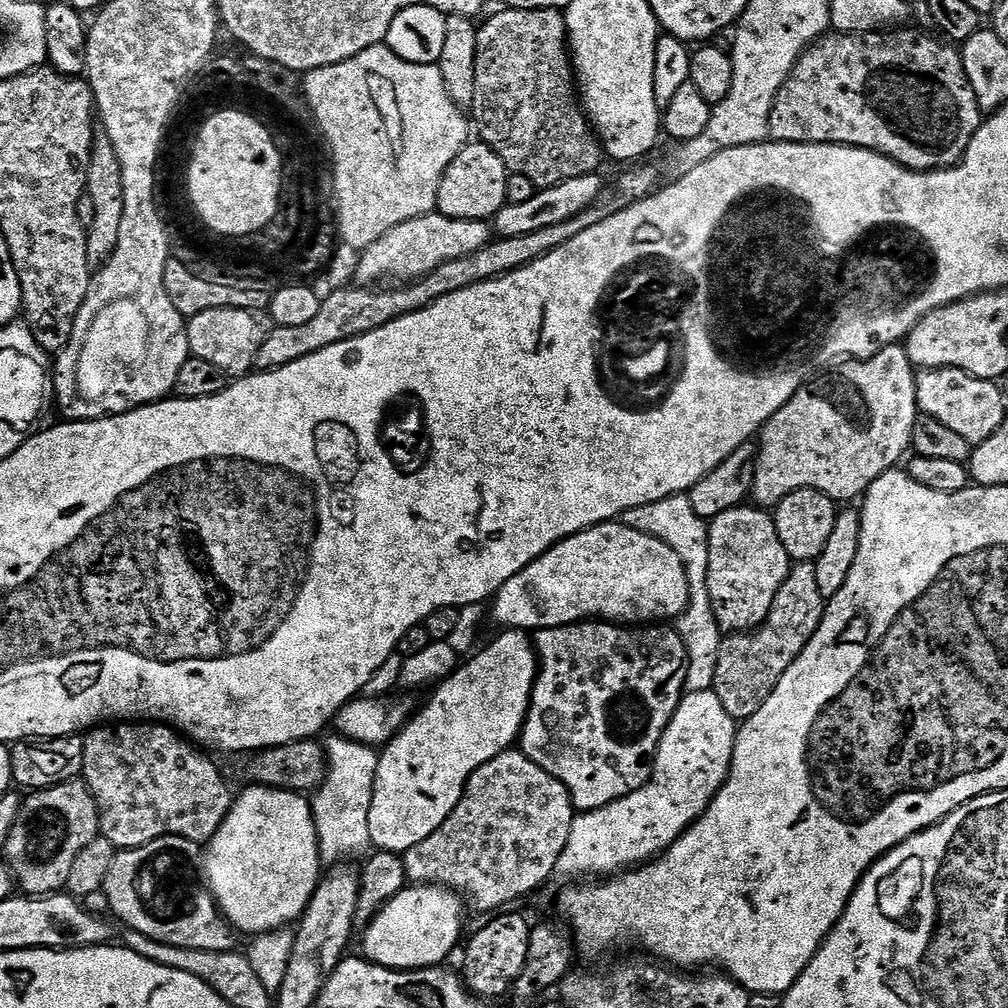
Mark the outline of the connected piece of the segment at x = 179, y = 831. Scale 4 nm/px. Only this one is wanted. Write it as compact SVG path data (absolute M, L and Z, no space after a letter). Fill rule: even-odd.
M120 722L115 726L97 726L84 736L84 771L82 779L92 792L94 802L100 815L100 835L105 836L118 850L141 848L163 836L181 836L193 840L195 844L207 845L214 838L216 831L222 826L226 814L232 809L233 793L228 793L228 784L216 764L195 743L189 742L181 733L155 722Z

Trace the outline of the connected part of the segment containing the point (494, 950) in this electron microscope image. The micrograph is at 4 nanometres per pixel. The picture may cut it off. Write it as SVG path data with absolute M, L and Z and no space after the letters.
M504 910L493 915L489 924L484 924L472 937L467 937L464 948L464 987L473 996L482 1000L495 1002L499 996L507 997L512 986L522 974L522 966L526 966L526 954L530 950L530 934L533 925L516 910Z

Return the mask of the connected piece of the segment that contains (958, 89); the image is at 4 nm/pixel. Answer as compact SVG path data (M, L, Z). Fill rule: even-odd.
M881 30L879 32L836 32L825 35L816 41L797 60L788 75L788 80L780 87L776 95L774 106L770 110L768 123L769 137L777 144L845 144L848 148L869 148L871 152L880 152L883 156L890 157L895 164L910 168L918 172L931 172L955 168L968 152L974 134L981 126L982 113L978 106L978 98L966 78L964 58L959 51L956 52L951 43L937 38L935 35L927 36L927 31L904 32L908 30Z

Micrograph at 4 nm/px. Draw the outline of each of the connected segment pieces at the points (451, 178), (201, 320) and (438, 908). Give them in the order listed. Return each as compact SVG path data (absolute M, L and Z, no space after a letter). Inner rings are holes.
M469 142L450 162L438 186L436 207L444 216L459 220L491 221L506 203L508 167L498 158L494 149L483 142ZM476 143L476 144L475 144Z
M241 308L202 310L202 314L191 317L187 325L189 353L218 366L229 378L243 378L255 369L258 350L262 350L262 342L266 342L274 327L267 311L251 312Z
M438 884L405 886L396 897L384 904L384 908L363 931L363 955L373 964L397 970L443 965L444 959L455 950L456 943L458 948L465 935L464 908L466 904L460 893L451 888L442 888Z

